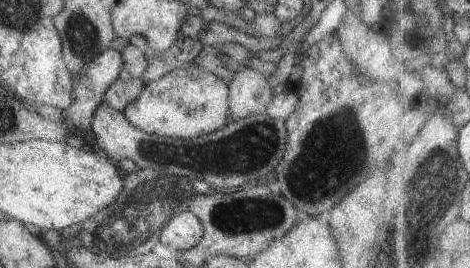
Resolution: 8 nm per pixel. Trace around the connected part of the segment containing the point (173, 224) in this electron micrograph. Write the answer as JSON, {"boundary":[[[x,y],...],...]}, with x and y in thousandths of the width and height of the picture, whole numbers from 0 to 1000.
{"boundary":[[[394,784],[364,810],[343,854],[336,899],[364,937],[389,940],[413,922],[428,884],[428,828],[406,787]]]}

